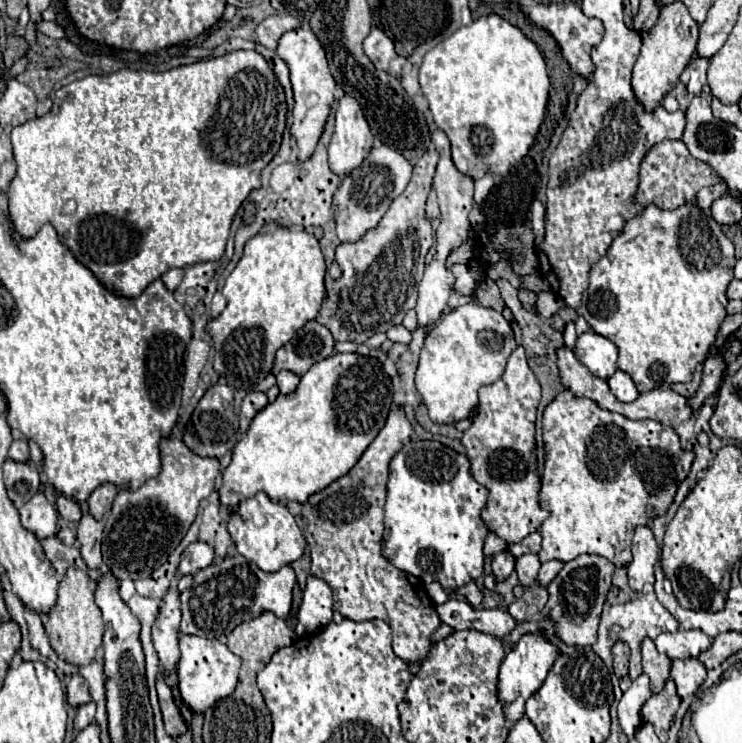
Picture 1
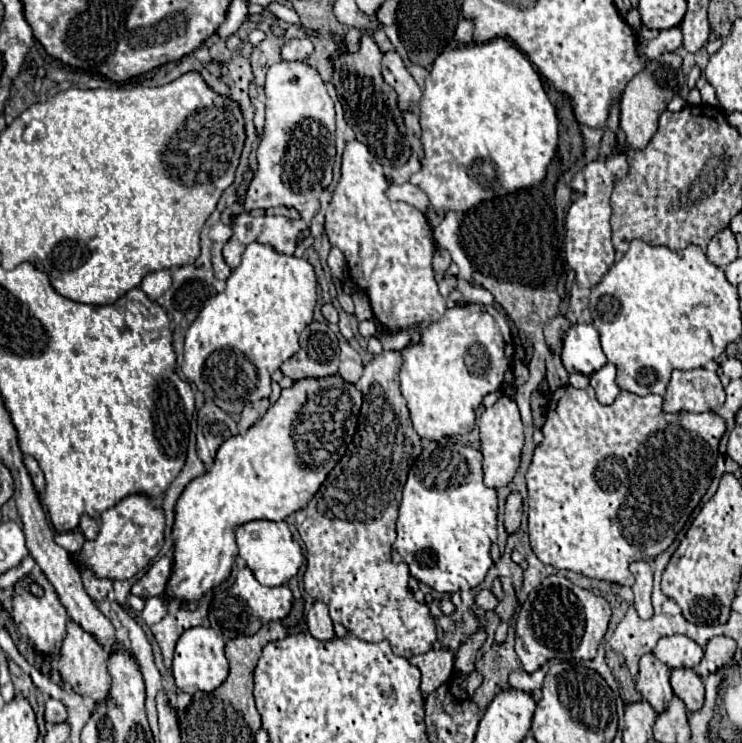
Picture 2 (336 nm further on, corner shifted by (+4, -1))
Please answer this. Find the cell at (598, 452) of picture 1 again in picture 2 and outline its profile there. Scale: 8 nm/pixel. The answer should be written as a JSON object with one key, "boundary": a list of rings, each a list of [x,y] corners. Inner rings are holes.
{"boundary":[[[566,385],[566,387],[556,389],[552,399],[550,399],[550,405],[548,405],[546,423],[542,427],[544,441],[536,447],[532,465],[526,473],[526,481],[528,481],[528,531],[530,531],[530,543],[532,543],[534,555],[542,563],[558,567],[558,569],[568,569],[568,571],[574,571],[574,573],[580,573],[580,575],[586,575],[592,579],[602,579],[602,581],[618,583],[622,587],[632,587],[634,585],[632,573],[628,571],[630,561],[654,561],[660,553],[664,553],[672,545],[676,535],[682,531],[682,527],[686,525],[686,521],[690,519],[694,509],[700,505],[700,499],[704,497],[706,489],[710,487],[710,483],[714,479],[718,445],[720,445],[724,431],[726,431],[726,421],[712,411],[708,411],[708,413],[686,413],[686,411],[664,413],[662,411],[662,395],[638,397],[634,393],[620,391],[620,395],[616,397],[616,401],[612,405],[602,405],[602,403],[598,403],[592,387],[576,389],[572,385]]]}

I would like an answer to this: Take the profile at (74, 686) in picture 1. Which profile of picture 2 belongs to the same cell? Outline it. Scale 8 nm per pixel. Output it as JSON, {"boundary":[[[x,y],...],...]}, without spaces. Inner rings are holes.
{"boundary":[[[46,699],[46,703],[44,703],[44,719],[46,719],[46,723],[52,723],[52,725],[54,723],[64,723],[66,717],[68,717],[68,711],[60,701]]]}

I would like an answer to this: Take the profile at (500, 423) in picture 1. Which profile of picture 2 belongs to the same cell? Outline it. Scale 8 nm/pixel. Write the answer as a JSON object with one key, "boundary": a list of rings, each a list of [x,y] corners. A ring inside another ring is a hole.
{"boundary":[[[510,397],[498,399],[490,409],[486,409],[480,415],[480,445],[484,455],[484,483],[488,487],[502,487],[508,485],[514,479],[514,473],[520,465],[520,453],[524,445],[524,433],[522,433],[522,421],[518,413],[518,405]]]}

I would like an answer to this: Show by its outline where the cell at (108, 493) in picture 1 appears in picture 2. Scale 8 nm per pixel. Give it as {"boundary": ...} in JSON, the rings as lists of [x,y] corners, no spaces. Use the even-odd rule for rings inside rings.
{"boundary":[[[82,517],[82,521],[80,521],[80,531],[82,531],[82,535],[84,535],[84,539],[94,539],[96,535],[98,535],[98,529],[100,529],[100,523],[96,521],[96,519],[90,519],[90,517]]]}

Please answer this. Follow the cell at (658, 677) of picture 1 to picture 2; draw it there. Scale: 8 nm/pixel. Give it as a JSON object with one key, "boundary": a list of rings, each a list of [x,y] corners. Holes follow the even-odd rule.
{"boundary":[[[652,653],[644,655],[640,659],[640,673],[636,679],[636,689],[642,695],[642,699],[652,705],[656,713],[662,713],[668,707],[670,699],[674,697],[674,691],[670,687],[668,665],[664,665]]]}

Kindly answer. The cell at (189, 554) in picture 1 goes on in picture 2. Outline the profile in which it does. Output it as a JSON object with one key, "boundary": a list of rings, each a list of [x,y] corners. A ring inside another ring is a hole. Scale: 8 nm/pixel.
{"boundary":[[[162,557],[160,561],[156,561],[146,575],[142,575],[134,585],[132,585],[132,595],[138,595],[142,599],[150,599],[150,597],[158,597],[164,593],[168,577],[172,573],[172,559],[170,557]]]}

